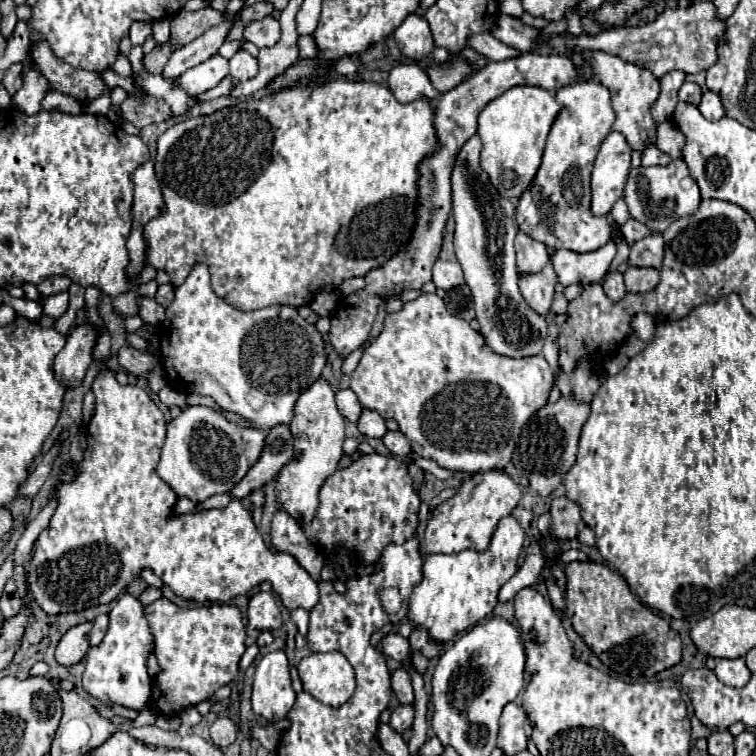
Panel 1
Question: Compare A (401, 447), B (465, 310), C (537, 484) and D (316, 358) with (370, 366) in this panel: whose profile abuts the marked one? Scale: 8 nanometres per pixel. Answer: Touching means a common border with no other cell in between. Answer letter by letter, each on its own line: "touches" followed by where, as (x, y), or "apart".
A: touches (408, 440)
B: touches (453, 313)
C: touches (521, 429)
D: apart

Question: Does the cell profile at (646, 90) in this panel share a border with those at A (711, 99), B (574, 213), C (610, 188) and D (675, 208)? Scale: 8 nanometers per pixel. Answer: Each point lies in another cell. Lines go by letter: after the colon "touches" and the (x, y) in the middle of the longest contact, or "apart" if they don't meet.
A: apart
B: touches (610, 100)
C: touches (624, 138)
D: touches (657, 164)

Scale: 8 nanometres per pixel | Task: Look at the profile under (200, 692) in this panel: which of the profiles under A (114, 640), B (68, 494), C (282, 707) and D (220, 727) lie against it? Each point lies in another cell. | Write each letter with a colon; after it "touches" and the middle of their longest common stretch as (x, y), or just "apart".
A: touches (149, 628)
B: touches (214, 602)
C: apart
D: apart

